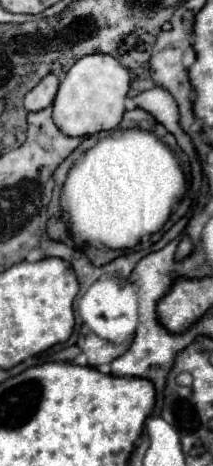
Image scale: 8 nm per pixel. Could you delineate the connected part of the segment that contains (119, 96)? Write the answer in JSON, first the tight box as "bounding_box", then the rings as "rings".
{"bounding_box":[53,54,129,138],"rings":[[[107,54],[83,56],[71,66],[59,84],[53,100],[53,122],[69,138],[113,130],[125,112],[125,96],[129,90],[129,72]]]}

